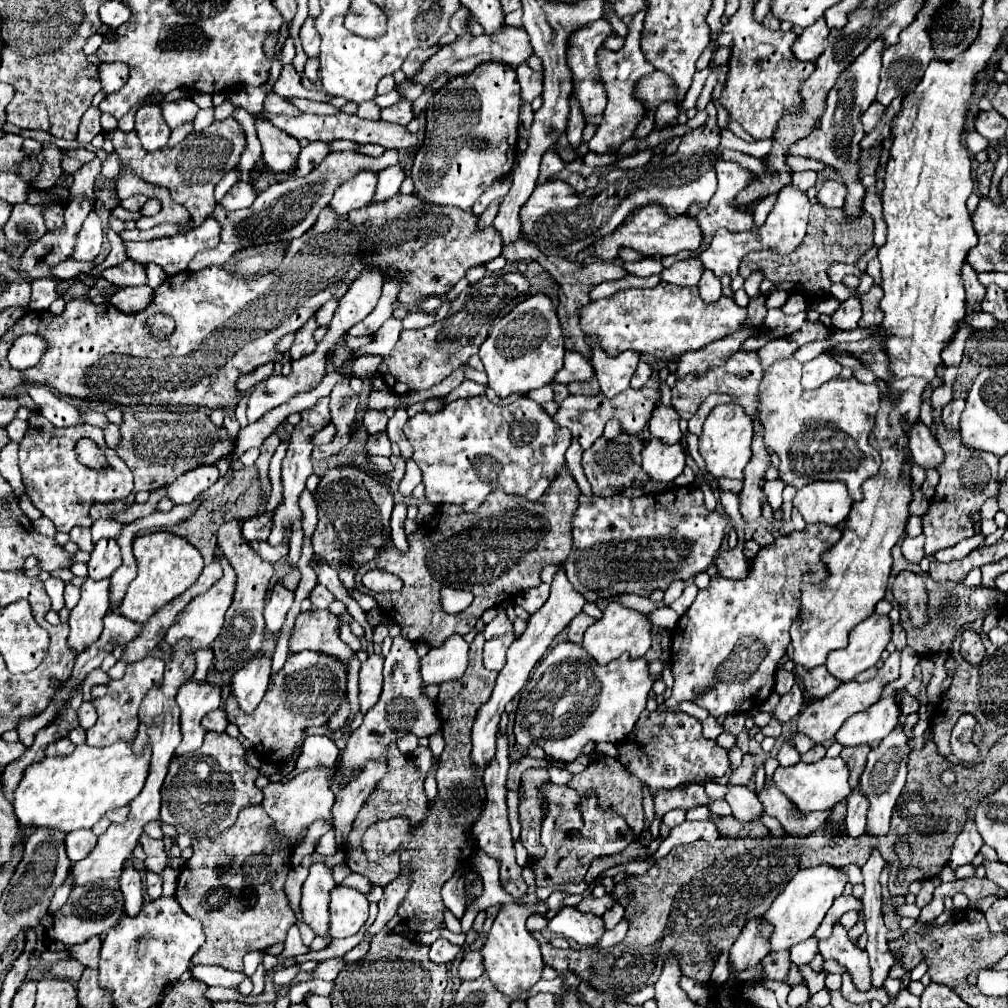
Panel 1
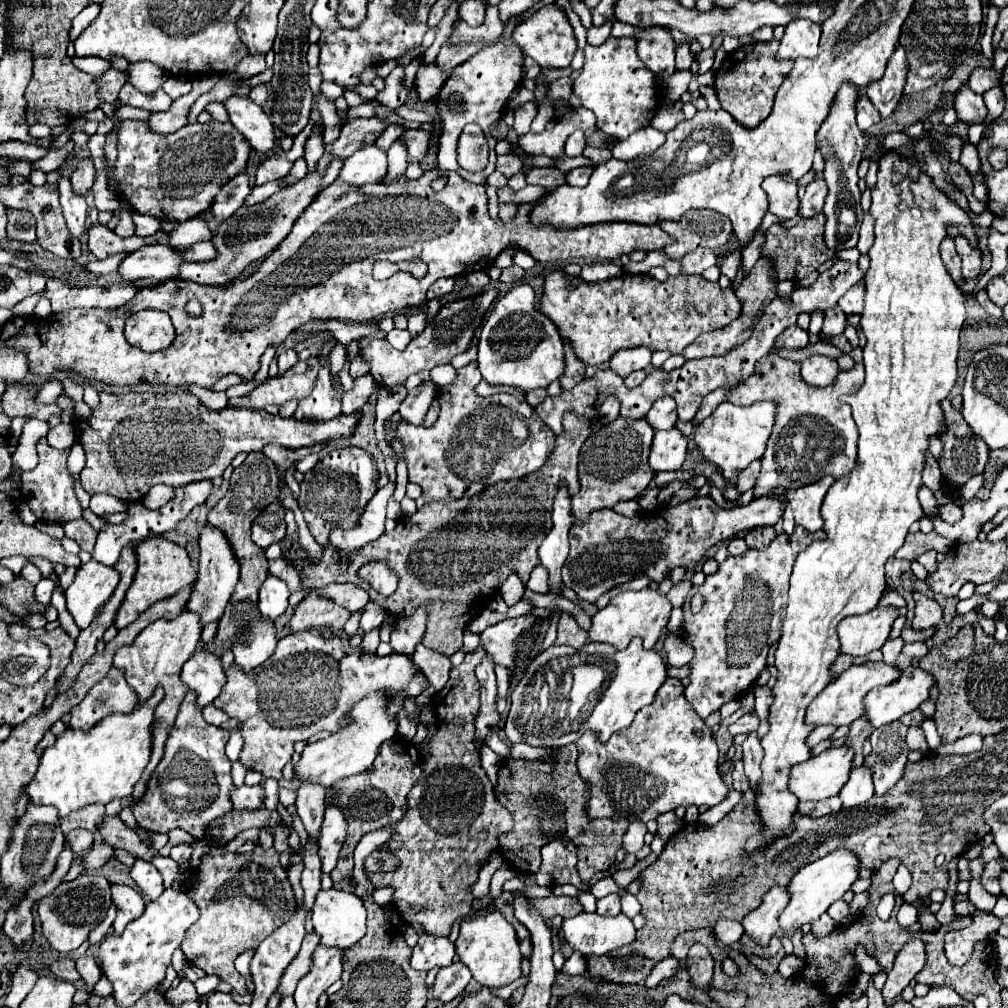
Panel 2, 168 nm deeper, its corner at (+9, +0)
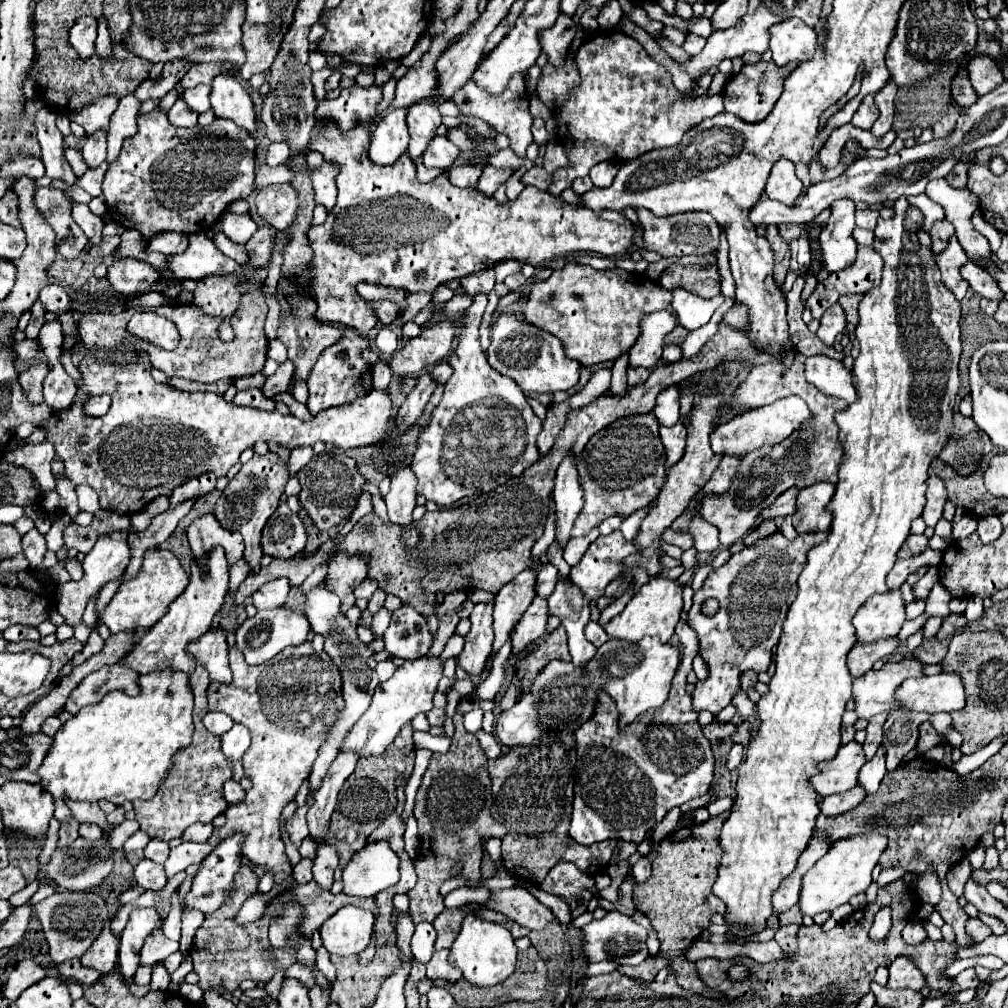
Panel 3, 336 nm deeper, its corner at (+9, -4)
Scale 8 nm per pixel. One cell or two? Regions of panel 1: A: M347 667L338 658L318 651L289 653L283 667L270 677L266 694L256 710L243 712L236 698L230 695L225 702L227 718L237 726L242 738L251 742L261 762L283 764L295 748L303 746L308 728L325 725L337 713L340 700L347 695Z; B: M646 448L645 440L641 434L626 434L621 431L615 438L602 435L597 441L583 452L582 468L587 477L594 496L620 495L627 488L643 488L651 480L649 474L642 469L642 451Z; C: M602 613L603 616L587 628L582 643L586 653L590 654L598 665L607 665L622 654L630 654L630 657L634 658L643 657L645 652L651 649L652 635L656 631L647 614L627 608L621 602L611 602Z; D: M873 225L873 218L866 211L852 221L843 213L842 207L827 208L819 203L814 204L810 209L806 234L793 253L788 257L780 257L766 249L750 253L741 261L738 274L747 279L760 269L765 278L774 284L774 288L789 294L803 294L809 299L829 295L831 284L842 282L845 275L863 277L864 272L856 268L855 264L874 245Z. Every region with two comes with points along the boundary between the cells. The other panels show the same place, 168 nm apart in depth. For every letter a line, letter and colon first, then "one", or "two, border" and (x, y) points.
A: one
B: one
C: one
D: two, border (854, 265), (833, 261), (826, 268), (827, 277), (832, 282)

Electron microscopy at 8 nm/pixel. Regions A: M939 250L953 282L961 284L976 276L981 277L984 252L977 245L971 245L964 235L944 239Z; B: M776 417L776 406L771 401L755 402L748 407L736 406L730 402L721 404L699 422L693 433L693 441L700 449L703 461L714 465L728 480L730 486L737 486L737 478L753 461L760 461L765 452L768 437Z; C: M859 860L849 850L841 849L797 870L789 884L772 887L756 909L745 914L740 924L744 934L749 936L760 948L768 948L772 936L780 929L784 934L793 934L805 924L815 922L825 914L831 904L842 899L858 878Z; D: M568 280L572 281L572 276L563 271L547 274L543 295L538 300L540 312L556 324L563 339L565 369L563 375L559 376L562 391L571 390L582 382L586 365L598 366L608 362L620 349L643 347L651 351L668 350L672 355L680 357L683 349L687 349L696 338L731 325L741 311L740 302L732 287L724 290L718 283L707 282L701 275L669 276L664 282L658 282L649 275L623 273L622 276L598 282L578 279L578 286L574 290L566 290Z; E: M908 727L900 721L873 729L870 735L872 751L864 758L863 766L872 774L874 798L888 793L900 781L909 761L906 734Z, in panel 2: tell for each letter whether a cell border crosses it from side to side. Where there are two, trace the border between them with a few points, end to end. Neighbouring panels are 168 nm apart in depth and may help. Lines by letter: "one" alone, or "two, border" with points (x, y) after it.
A: two, border (954, 239), (954, 247), (961, 259), (960, 274), (965, 279)
B: one
C: two, border (785, 887), (784, 891), (788, 898), (786, 905), (776, 918), (776, 924), (779, 928)
D: two, border (563, 341), (566, 340), (571, 345), (575, 354), (586, 364)
E: one

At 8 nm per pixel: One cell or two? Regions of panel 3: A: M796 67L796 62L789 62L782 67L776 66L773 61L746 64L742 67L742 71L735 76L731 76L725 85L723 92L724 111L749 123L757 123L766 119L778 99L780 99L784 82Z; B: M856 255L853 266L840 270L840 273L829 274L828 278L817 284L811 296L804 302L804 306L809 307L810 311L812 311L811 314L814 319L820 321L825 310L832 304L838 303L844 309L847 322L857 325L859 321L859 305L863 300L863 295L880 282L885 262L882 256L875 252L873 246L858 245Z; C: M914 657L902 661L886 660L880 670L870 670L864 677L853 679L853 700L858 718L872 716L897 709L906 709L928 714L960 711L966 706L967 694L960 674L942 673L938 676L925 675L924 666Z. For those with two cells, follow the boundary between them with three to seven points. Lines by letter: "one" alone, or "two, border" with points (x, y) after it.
A: one
B: two, border (863, 294), (844, 294), (837, 302)
C: two, border (924, 675), (908, 678), (895, 691), (899, 708)

